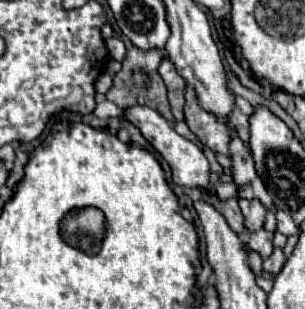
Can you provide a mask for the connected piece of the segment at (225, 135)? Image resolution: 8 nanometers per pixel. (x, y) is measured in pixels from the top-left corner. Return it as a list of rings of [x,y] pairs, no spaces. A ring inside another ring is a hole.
[[[186,84],[184,92],[186,104],[184,104],[184,120],[192,134],[214,154],[228,156],[228,138],[232,138],[232,130],[224,126],[222,122],[216,122],[208,110],[200,110],[200,102],[196,102],[196,90]]]

